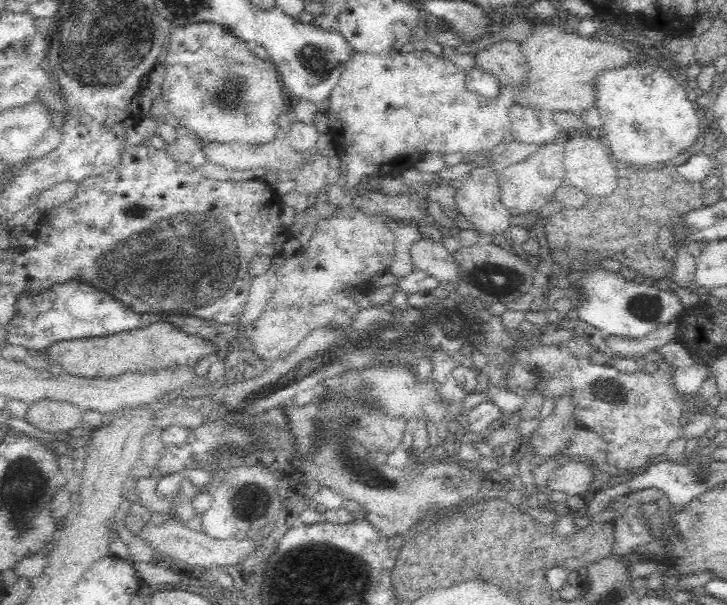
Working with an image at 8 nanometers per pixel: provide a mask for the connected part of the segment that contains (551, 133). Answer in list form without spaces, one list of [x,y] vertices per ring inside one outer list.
[[[511,105],[509,119],[511,120],[509,138],[526,144],[544,146],[552,143],[559,132],[550,114],[534,107]]]

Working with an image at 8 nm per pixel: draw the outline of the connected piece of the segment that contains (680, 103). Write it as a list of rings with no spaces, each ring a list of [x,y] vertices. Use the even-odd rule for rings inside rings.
[[[628,64],[624,68],[614,68],[608,72],[602,72],[595,81],[597,100],[594,104],[602,119],[605,136],[608,136],[610,150],[614,158],[630,162],[630,164],[658,164],[676,158],[684,150],[688,150],[692,144],[698,144],[701,140],[700,118],[698,117],[695,103],[690,102],[684,88],[676,82],[668,72],[668,67],[652,66],[652,64]]]

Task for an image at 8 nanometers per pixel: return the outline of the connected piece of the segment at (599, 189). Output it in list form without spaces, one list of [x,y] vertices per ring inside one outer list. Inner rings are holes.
[[[572,135],[565,144],[563,167],[568,180],[576,188],[588,194],[608,194],[614,190],[616,168],[604,146],[596,142],[596,136],[586,138]]]

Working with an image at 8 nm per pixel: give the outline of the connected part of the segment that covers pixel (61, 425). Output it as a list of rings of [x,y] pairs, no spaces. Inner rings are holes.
[[[38,399],[28,404],[25,420],[38,430],[61,434],[80,426],[83,413],[69,402]]]

